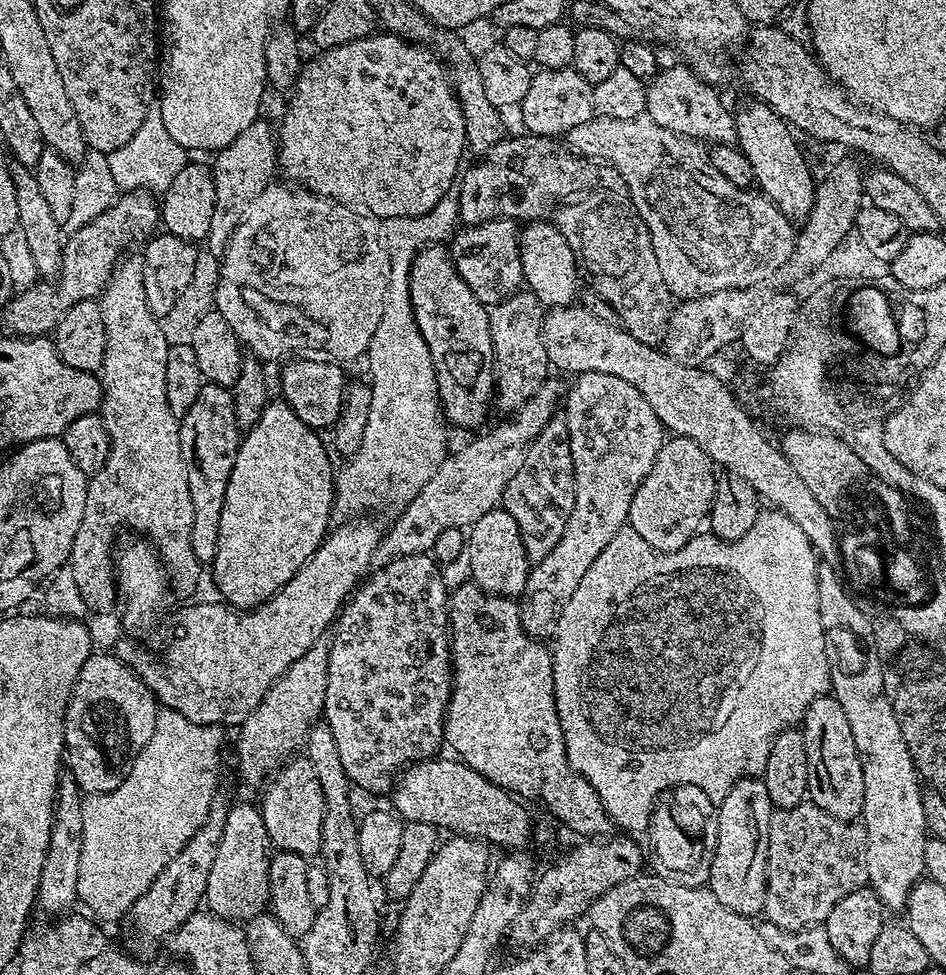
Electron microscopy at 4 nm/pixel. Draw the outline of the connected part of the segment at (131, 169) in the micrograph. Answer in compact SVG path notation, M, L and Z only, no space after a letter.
M156 102L148 108L146 118L143 119L130 142L107 155L109 169L117 189L124 192L139 190L163 192L169 188L175 175L188 162L187 151L167 133L166 124L162 121L160 105Z

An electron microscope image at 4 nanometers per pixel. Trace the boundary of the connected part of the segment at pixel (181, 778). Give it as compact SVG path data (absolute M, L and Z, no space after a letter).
M161 707L154 734L134 758L122 786L87 797L82 806L78 900L97 921L127 917L150 882L194 838L214 803L224 732L221 725L195 724L173 708Z

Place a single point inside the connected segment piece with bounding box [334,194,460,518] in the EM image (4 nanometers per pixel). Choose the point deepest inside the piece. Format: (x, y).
(403, 445)

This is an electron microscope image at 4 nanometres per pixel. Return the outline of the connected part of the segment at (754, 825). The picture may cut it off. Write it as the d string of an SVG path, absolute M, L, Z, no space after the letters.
M745 778L739 780L726 794L724 800L719 801L716 809L718 830L716 831L716 845L714 846L714 862L710 862L710 878L706 887L734 914L742 914L749 918L756 918L764 911L764 898L766 896L766 850L768 849L768 831L770 818L774 809L770 802L770 794L766 794L763 779Z

